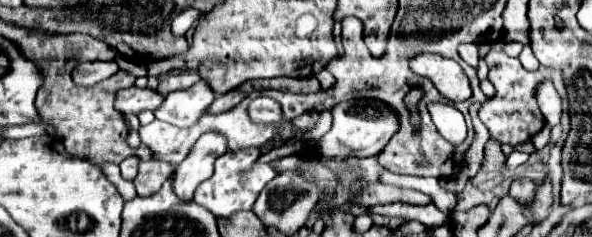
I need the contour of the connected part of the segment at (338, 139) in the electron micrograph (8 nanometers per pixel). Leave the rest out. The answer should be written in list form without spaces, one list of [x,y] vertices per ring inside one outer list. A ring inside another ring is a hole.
[[[347,100],[337,104],[331,110],[333,124],[331,130],[317,142],[317,152],[321,158],[365,158],[365,156],[377,156],[379,150],[391,140],[391,134],[399,128],[397,116],[389,106],[377,100]]]

